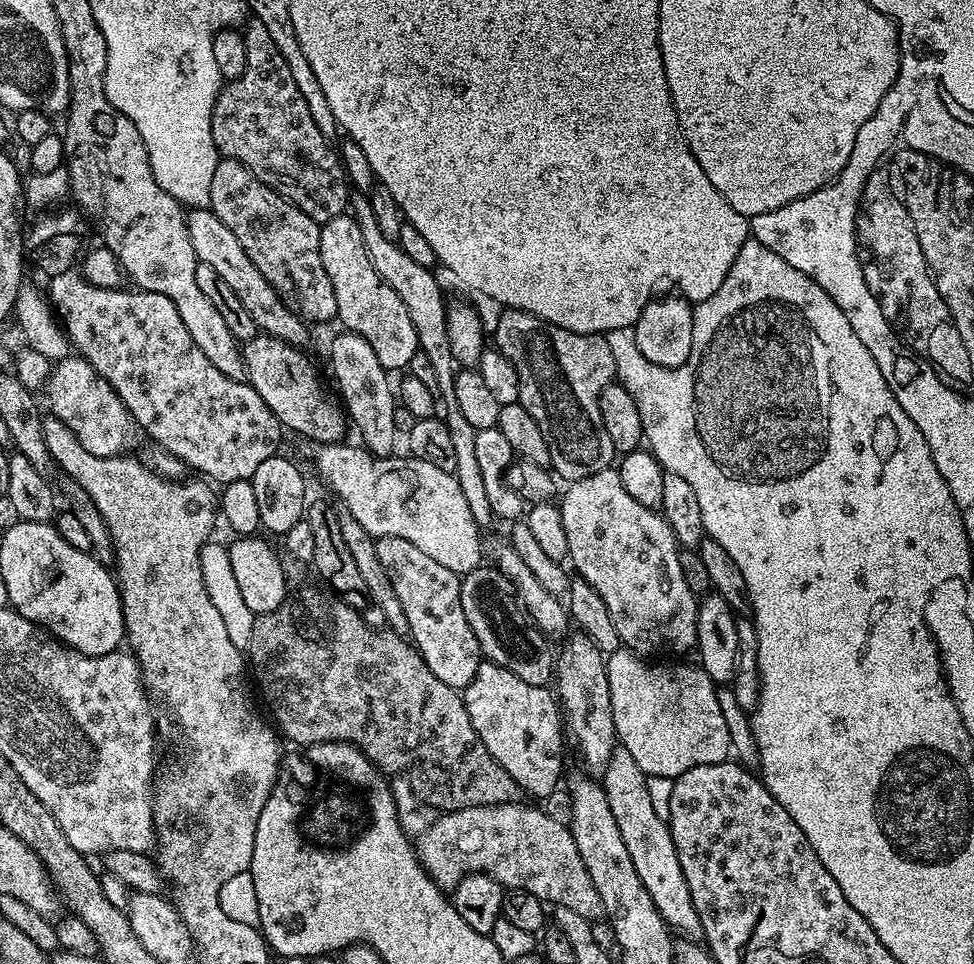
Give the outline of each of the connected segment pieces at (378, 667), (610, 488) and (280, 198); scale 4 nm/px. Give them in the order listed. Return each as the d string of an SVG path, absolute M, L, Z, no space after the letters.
M323 587L320 588L304 588L297 596L296 593L289 595L288 599L282 602L282 606L278 606L278 610L270 610L266 614L257 616L250 634L250 646L246 650L246 660L250 665L254 684L260 687L260 692L264 695L265 702L268 703L269 709L267 708L267 711L270 716L270 711L272 711L273 717L271 716L271 719L274 721L279 735L285 741L293 740L294 743L300 744L299 746L325 744L335 740L343 744L352 744L364 752L368 761L376 765L381 772L403 774L410 782L410 786L414 786L414 794L418 794L418 798L422 798L422 802L426 802L441 813L466 810L470 806L494 806L495 804L510 804L519 801L522 796L520 787L516 785L514 778L510 778L510 774L506 774L506 770L502 770L502 766L494 758L494 754L490 754L490 750L486 750L482 738L478 738L478 734L470 722L470 714L466 714L463 695L457 689L446 686L446 682L434 678L430 666L426 666L426 662L420 657L420 651L416 649L411 639L405 638L401 633L393 632L387 627L372 629L366 624L357 609L350 607L345 600L329 594Z
M615 467L598 470L598 474L590 474L590 478L571 481L565 488L568 489L564 497L563 492L559 497L558 515L566 530L568 560L574 572L576 567L575 575L594 586L598 598L606 602L606 610L610 610L621 645L645 658L660 658L663 652L691 653L696 646L698 598L690 586L686 586L680 561L682 549L663 515L657 509L642 506L642 502L630 498Z
M223 158L217 159L214 166L210 207L234 230L238 242L242 242L242 250L250 254L250 262L262 270L266 282L274 286L290 311L313 325L337 319L334 286L326 278L326 266L322 266L320 225L314 218L302 214L281 192L254 178L242 162Z

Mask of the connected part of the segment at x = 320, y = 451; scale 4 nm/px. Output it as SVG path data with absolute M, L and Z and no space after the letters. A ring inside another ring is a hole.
M341 442L339 444L307 445L304 456L316 467L316 472L332 487L337 498L341 500L343 511L354 517L372 536L397 536L406 538L406 542L414 542L418 550L430 554L434 562L446 566L446 570L463 574L481 567L480 560L480 532L481 525L476 523L474 514L470 514L470 505L462 495L462 486L458 486L455 475L446 470L438 470L430 462L422 462L411 454L393 454L377 458L363 446L355 443Z

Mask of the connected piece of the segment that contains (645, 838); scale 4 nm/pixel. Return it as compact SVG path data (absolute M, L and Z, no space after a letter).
M617 746L610 754L610 762L606 762L602 777L606 802L610 802L614 822L618 822L618 830L622 833L622 842L626 842L634 870L638 870L638 878L642 878L642 886L646 886L646 894L650 894L658 914L662 914L673 933L681 932L684 935L681 937L696 942L704 935L702 922L698 918L698 910L694 910L690 886L686 886L686 874L682 874L682 862L678 862L678 850L674 850L668 821L658 818L650 802L647 778L642 766L630 758L630 750Z

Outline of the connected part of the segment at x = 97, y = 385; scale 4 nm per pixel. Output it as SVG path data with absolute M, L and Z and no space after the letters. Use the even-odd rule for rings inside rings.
M70 354L65 360L53 363L52 373L46 385L47 392L47 411L57 416L68 427L70 434L74 434L74 438L78 438L78 442L82 442L82 446L90 450L90 454L98 454L98 458L127 453L131 449L128 447L135 442L136 436L138 437L136 421L126 410L122 398L113 390L110 382L106 382L106 378L102 378L102 374L98 374L98 370L94 370L94 366L90 366L90 362L79 354Z

